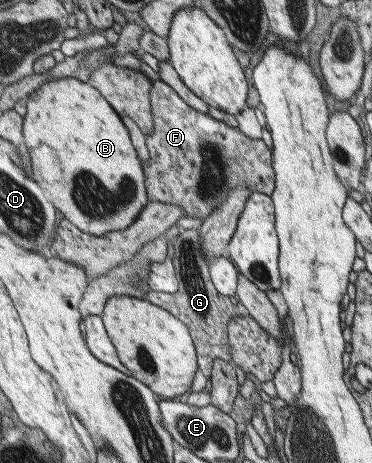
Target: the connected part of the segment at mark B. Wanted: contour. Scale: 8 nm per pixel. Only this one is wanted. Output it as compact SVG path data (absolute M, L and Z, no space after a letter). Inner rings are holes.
M71 76L52 78L27 98L26 107L22 132L27 148L32 148L34 176L40 180L40 186L56 208L60 208L70 222L89 235L102 237L106 233L132 227L150 201L149 175L123 117L100 94L100 89Z

